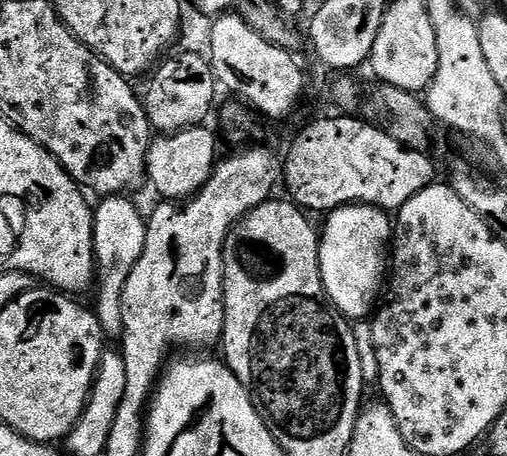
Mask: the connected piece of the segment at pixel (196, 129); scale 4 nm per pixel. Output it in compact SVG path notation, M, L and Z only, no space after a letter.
M209 125L193 126L178 134L155 137L148 148L145 177L150 178L154 190L162 200L185 200L193 198L204 188L216 165L214 158L214 134Z

